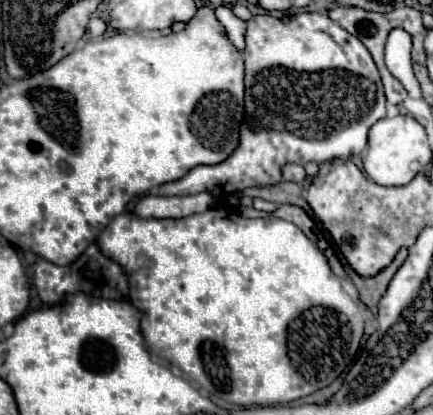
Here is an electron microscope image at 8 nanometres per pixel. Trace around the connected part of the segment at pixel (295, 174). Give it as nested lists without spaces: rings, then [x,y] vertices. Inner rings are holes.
[[[284,165],[284,169],[282,169],[282,179],[284,181],[300,183],[300,181],[304,181],[304,177],[306,177],[306,171],[304,171],[302,165]]]

